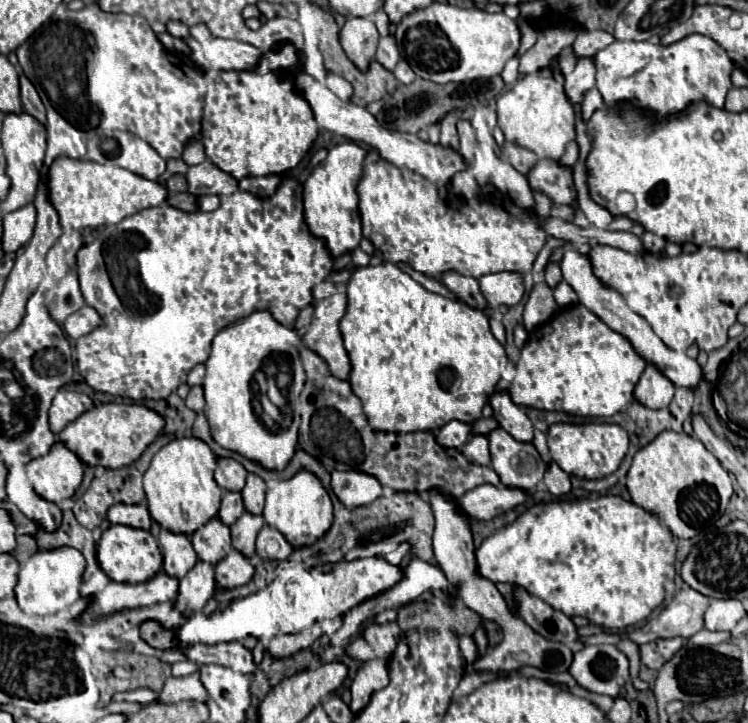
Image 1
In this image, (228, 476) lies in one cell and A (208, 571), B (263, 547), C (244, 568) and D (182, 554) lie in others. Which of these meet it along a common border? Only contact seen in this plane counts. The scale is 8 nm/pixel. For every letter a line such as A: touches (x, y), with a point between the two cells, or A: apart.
A: apart
B: apart
C: apart
D: apart

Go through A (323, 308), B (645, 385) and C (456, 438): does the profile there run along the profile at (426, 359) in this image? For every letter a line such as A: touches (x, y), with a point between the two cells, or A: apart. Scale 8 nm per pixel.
A: touches (341, 334)
B: apart
C: touches (457, 419)

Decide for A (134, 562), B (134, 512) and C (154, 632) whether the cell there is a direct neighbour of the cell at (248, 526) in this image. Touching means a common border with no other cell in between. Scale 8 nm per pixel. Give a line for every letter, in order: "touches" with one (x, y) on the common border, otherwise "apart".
A: apart
B: apart
C: apart

